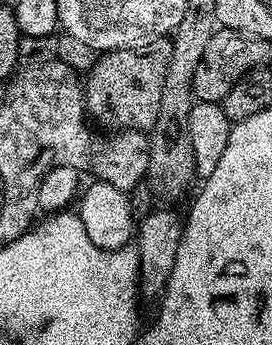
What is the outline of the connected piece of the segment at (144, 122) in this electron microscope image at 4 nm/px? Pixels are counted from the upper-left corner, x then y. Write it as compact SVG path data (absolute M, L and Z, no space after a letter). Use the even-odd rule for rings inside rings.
M155 40L146 43L139 52L129 46L123 50L108 50L97 55L90 75L84 78L86 112L91 119L102 118L106 128L149 132L156 124L160 98L168 72L171 43ZM143 53L143 54L142 54Z

